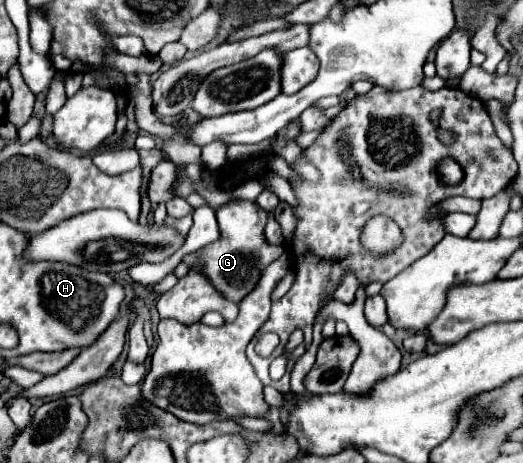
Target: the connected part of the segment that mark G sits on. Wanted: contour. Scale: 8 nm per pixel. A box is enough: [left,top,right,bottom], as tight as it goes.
[183,201,283,303]

